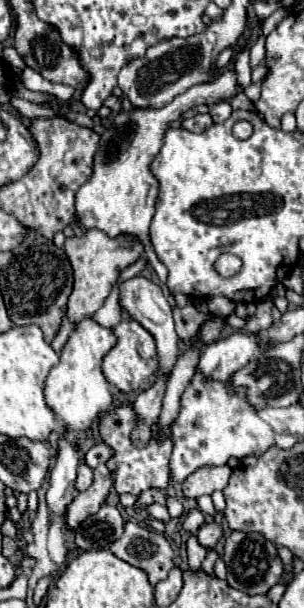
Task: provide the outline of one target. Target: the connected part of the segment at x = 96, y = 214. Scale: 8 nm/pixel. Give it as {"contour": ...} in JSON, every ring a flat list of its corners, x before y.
{"contour":[[224,71,214,81,200,83,190,87,186,93,176,95,172,103,164,107,126,107,120,109,110,125,104,129,98,141,98,149,94,155,94,173,92,177,78,189,76,193,76,211,86,229,100,229,110,237,116,237,120,233,136,235,146,245,146,257,152,269,156,269,158,279,164,283,168,271,160,259,150,249,148,241,148,227,154,217,154,205,158,197,158,181,150,171,152,159,158,155,162,147,164,133,172,121,176,121,182,113,188,109,194,109,196,105,208,103,214,105,220,99,226,101,236,93,236,71]]}

